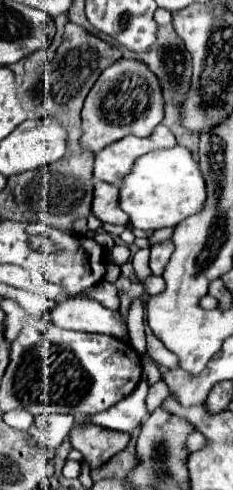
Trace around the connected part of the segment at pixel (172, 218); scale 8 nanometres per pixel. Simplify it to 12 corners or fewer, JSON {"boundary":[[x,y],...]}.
{"boundary":[[184,146],[136,160],[120,186],[128,226],[154,232],[202,210]]}

